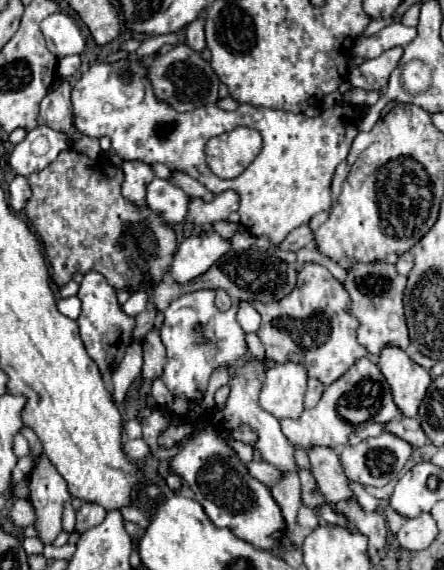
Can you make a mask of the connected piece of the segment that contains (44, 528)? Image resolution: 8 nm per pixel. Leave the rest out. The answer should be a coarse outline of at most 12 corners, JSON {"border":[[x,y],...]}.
{"border":[[45,454],[29,478],[39,538],[51,544],[61,532],[65,480]]}

